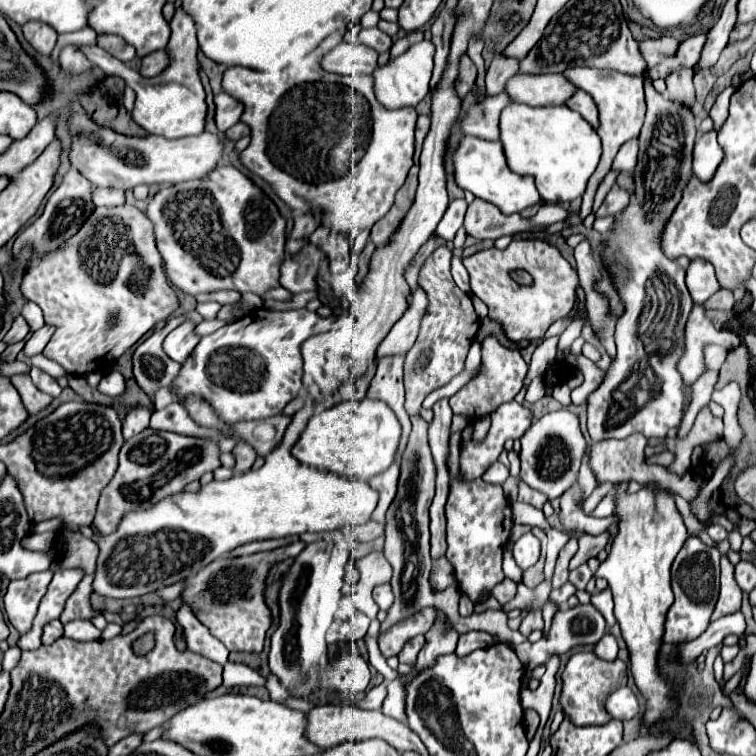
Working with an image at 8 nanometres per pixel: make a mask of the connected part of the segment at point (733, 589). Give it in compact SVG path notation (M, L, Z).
M724 554L720 561L720 592L718 604L714 608L711 621L715 621L726 614L732 614L736 610L740 610L740 602L742 602L742 588L736 586L736 578L734 578L734 566L730 564L728 556Z

